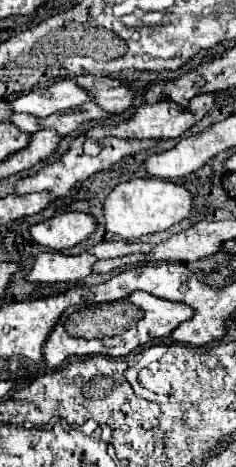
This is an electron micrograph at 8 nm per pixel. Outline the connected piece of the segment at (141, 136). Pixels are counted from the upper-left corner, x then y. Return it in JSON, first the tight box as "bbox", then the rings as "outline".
{"bbox":[85,100,207,154],"outline":[[[163,100],[163,102],[157,102],[157,104],[145,104],[141,108],[135,110],[135,116],[127,122],[121,122],[117,126],[109,126],[109,128],[103,128],[103,126],[95,126],[93,130],[87,132],[87,140],[85,140],[85,152],[87,154],[97,154],[99,152],[99,140],[105,138],[105,136],[117,136],[117,138],[125,138],[125,140],[149,140],[149,138],[155,138],[155,140],[161,140],[161,138],[181,138],[187,130],[191,130],[207,112],[201,110],[201,112],[189,112],[187,108],[181,108],[177,106],[175,102],[169,102],[169,100]]]}

